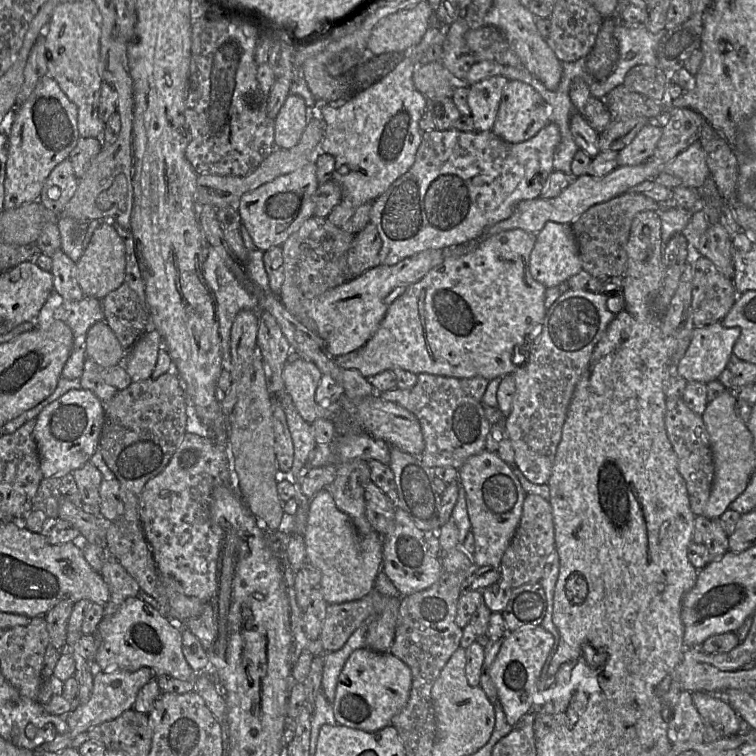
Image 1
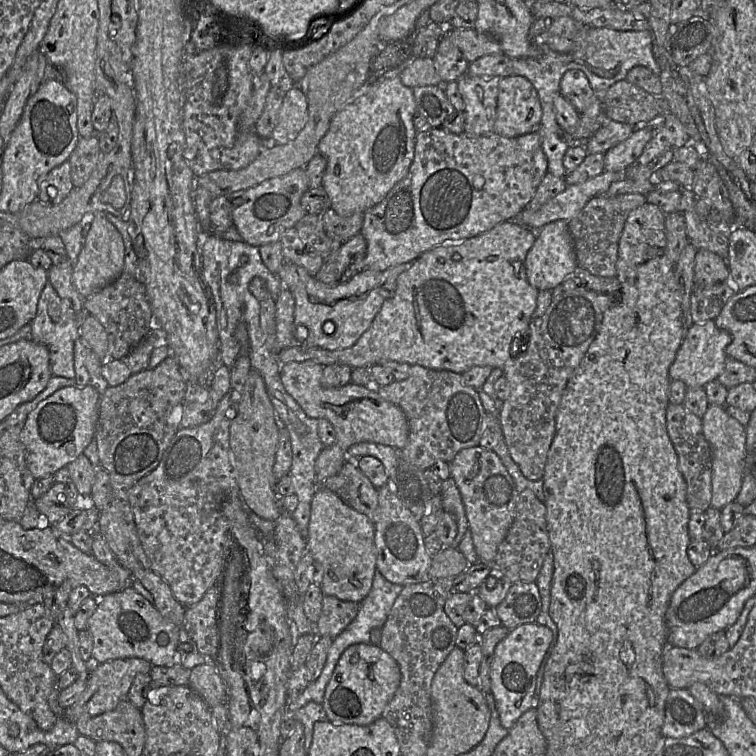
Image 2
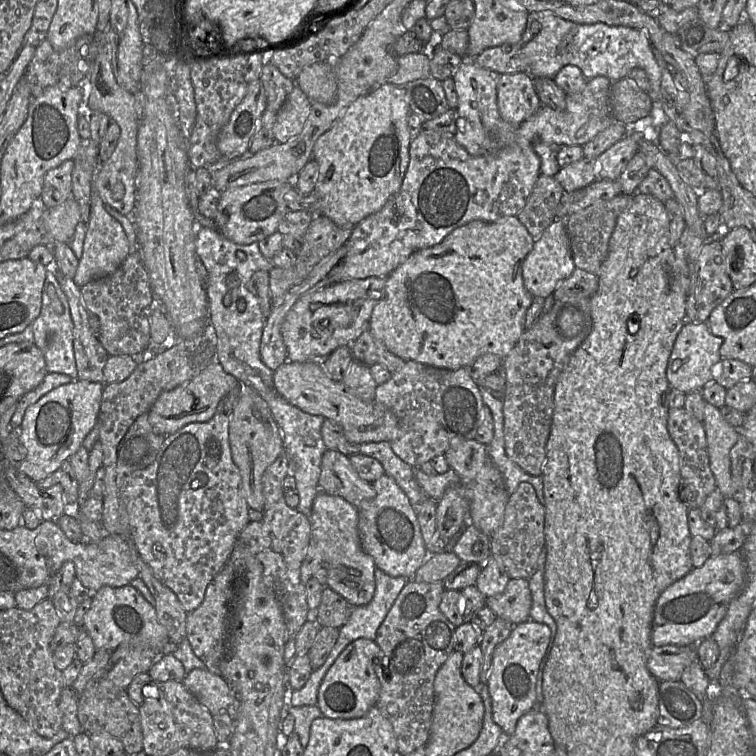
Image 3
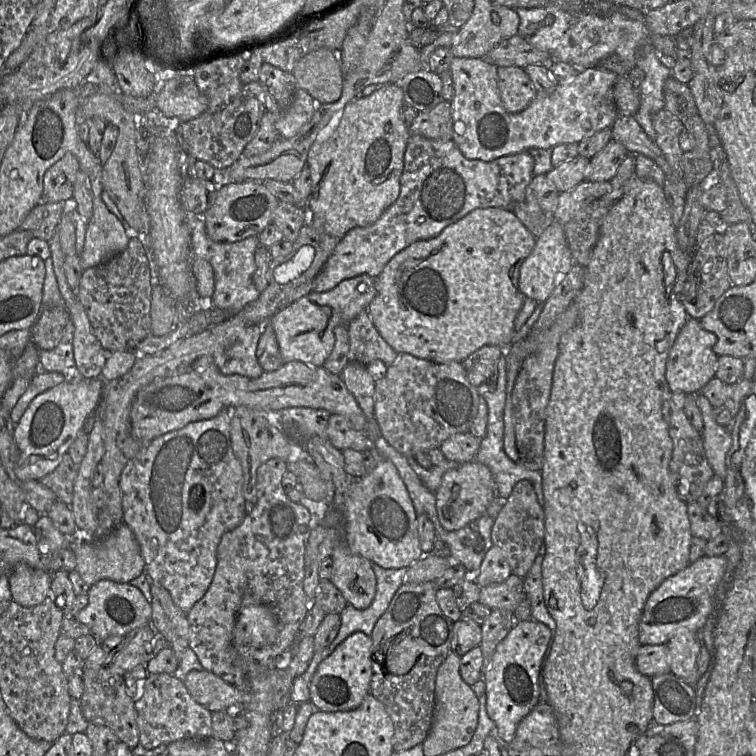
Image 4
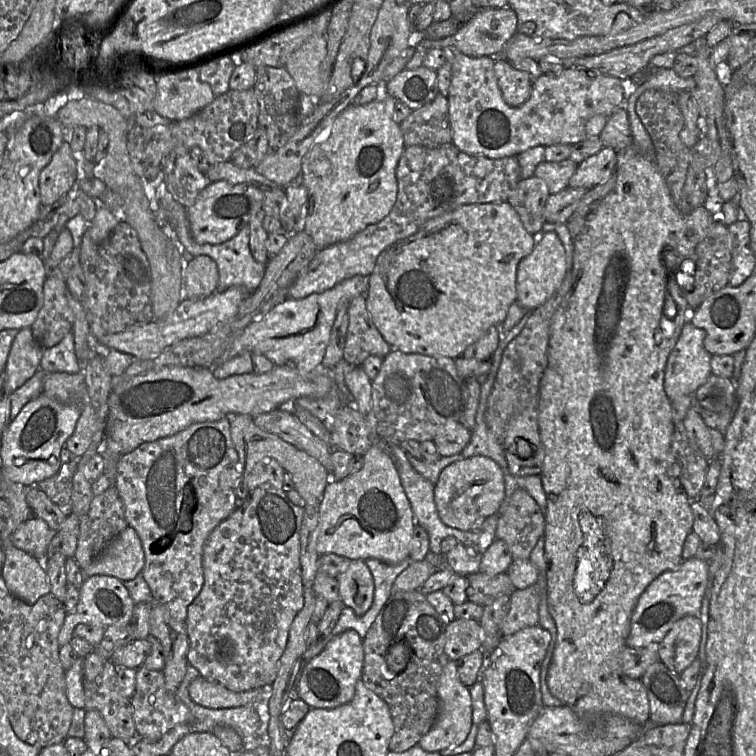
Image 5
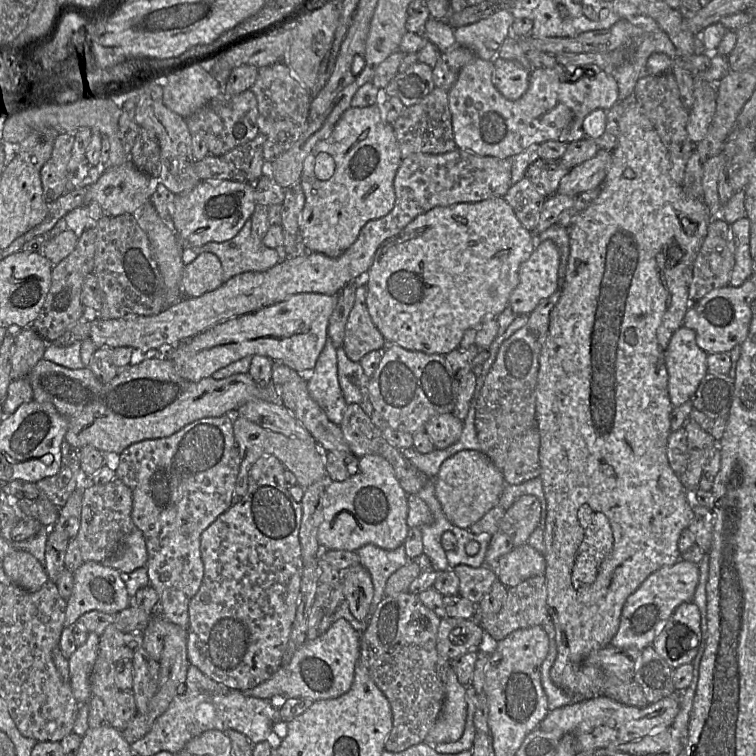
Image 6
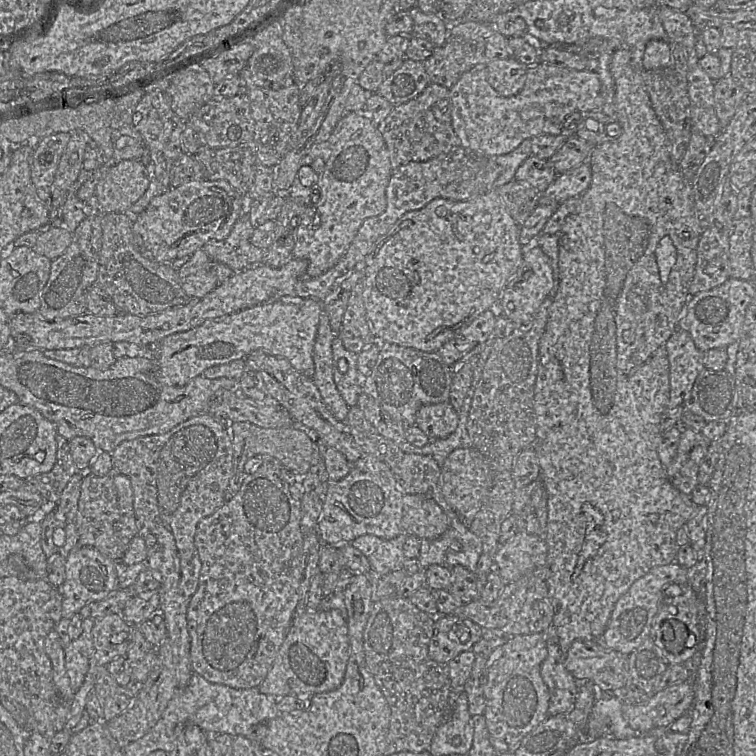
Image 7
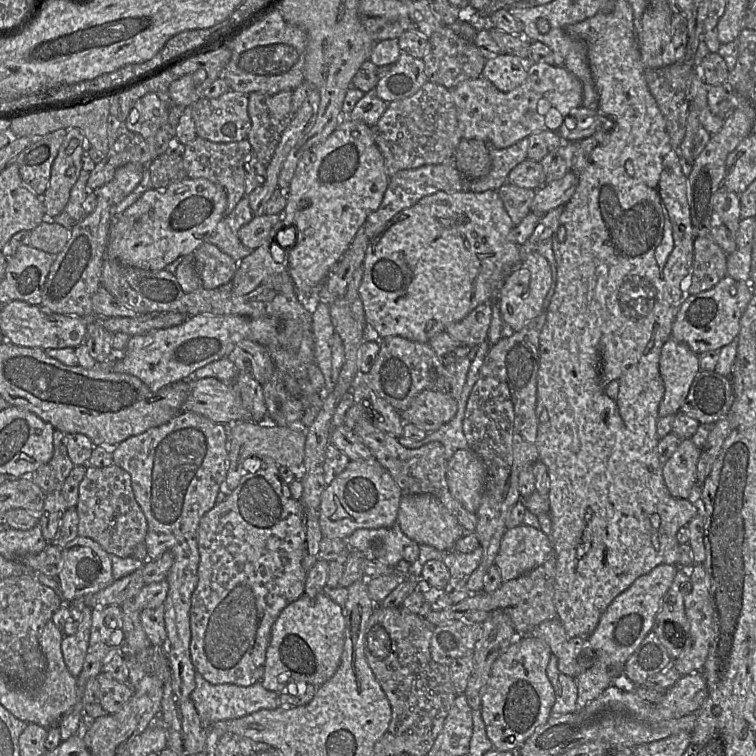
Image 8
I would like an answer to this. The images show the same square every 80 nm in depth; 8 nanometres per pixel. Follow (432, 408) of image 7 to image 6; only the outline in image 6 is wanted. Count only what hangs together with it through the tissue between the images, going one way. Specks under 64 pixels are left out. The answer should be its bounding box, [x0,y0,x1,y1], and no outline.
[424,413,463,450]

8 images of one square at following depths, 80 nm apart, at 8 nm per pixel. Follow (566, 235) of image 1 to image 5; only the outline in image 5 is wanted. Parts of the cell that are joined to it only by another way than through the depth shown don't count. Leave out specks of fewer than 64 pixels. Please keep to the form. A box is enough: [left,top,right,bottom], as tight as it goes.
[516,232,568,311]

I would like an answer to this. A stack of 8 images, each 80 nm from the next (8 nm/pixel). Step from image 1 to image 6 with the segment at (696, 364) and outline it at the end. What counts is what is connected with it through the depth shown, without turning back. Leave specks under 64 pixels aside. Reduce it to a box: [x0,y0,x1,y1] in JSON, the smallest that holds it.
[666,326,708,406]

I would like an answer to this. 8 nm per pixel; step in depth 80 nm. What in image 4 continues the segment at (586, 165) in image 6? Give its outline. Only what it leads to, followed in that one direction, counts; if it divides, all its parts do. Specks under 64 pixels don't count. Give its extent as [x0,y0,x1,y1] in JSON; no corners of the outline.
[585,140,629,181]

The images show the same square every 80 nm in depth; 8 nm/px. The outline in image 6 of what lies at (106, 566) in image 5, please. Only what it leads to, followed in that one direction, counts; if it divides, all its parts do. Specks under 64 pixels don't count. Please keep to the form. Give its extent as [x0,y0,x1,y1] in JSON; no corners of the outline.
[101,528,148,573]

